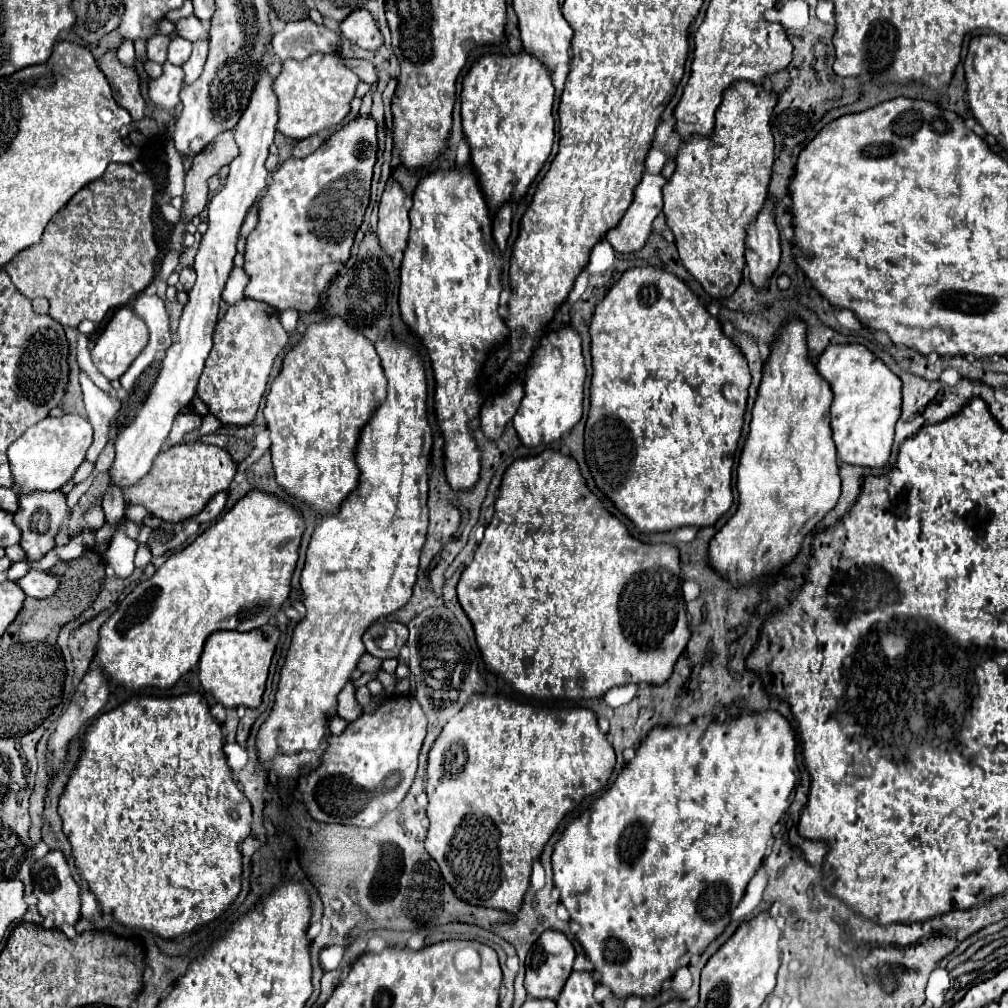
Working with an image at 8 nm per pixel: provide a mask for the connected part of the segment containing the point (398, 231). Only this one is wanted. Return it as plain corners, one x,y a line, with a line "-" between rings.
388,180
388,186
384,188
382,200
380,200
380,220
378,220
378,240
380,246
392,256
398,258
408,240
410,220
408,220
408,208
406,208
406,194
402,186
396,180

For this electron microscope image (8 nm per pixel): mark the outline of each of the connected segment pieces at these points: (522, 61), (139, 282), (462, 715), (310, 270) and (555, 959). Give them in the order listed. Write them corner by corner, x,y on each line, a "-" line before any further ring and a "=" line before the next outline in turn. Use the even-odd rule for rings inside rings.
526,50
510,56
480,56
462,82
462,126
470,144
470,162
480,178
490,210
526,194
554,144
552,72
=
110,164
104,172
102,178
90,182
88,186
84,186
74,198
72,202
68,202
66,208
62,208
46,226
44,230
44,240
36,246
30,246
28,250
22,250
12,262
8,262
8,266
4,266
4,270
10,274
14,286
24,294
28,296
30,300
42,296
50,302
50,316
60,322
62,326
72,326
72,328
78,328
78,324
82,320
94,320
94,322
100,322
106,312
110,308
118,308
118,306
126,306
130,304
152,280
154,280
154,260
156,260
156,254
158,254
158,246
154,242
154,226
152,226
152,208
154,208
154,194
156,194
156,186
154,186
154,180
148,176
148,174
142,174
142,172
136,172
130,164
=
472,694
470,700
464,704
464,708
448,720
448,724
442,728
436,744
430,750
428,756
428,778
426,778
426,794
428,794
428,836
426,836
426,850
428,854
438,862
444,880
456,890
456,896
464,902
476,904
476,906
488,906
496,910
506,910
516,914
520,910
522,898
530,886
530,870
532,860
540,858
544,844
552,836
552,832
558,828
560,820
574,810
584,796
590,796
598,792
602,786
606,786
612,768
616,764
614,748
608,742
606,734
600,732
596,714
588,708
562,708
558,712
548,708
536,708
536,706
522,706
520,702
514,702
510,698
498,696
498,694
=
358,116
354,122
348,122
344,128
334,132
320,146
320,150
312,152
306,158
288,158
272,174
268,192
260,200
258,226
246,238
244,270
250,274
250,282
244,292
246,298
268,302
276,310
296,308
298,312
310,312
318,306
322,290
350,258
354,234
360,228
364,212
368,208
376,152
376,120
372,120
372,116
=
546,930
540,934
540,938
532,944
526,956
526,990
534,998
552,998
556,1000
560,996
560,990
564,988
568,976
572,974
574,964
574,946
566,938
566,934
558,930

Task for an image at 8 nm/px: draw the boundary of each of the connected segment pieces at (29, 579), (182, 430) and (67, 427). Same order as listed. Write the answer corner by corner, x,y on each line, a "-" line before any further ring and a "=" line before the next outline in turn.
30,570
24,578
18,580
18,586
24,590
26,596
46,598
46,596
50,596
56,590
58,578
50,576
46,572
40,572
40,570
=
192,412
178,414
178,416
176,416
176,422
174,422
174,426
172,426
172,432
170,432
168,440
166,440
166,446
174,446
174,444
182,442
184,434
196,430
201,426
201,423
202,418
196,416
196,414
192,414
=
64,414
60,418
44,418
36,426
28,428
10,448
8,448
8,460
14,476
14,486
20,486
22,492
30,490
60,490
76,472
76,468
84,462
84,454
92,444
92,426
86,418
78,414

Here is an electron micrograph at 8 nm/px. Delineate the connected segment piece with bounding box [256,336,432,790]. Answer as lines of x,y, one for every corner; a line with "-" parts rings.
386,336
376,340
376,352
382,360
382,368
384,368
384,374
388,378
388,394
386,394
386,400
384,404
380,404
372,418
368,420
368,424
362,428
360,432
360,440
358,440
358,446
356,446
356,466
360,470
360,482
358,486
348,494
348,498
340,504
340,510
336,514
328,514
328,516
322,516
320,518
320,524
316,526
314,534
312,534
312,540
310,540
310,546
306,550
306,566
302,570
302,578
300,578
300,586
302,586
302,592
304,592
304,606
308,610
306,618
294,628
294,634
292,634
292,644
290,644
290,650
288,650
288,656
286,656
286,664
282,668
282,674
280,674
280,684
278,684
278,692
276,692
276,702
274,702
274,708
272,708
272,714
268,716
268,720
262,724
260,732
258,732
258,756
260,756
260,762
266,766
268,772
274,772
278,778
280,778
280,788
282,790
288,790
288,784
290,780
296,780
300,772
306,772
310,770
312,766
318,766
324,750
326,750
326,740
330,736
330,730
328,730
328,720
330,716
336,716
336,696
338,692
344,688
344,684
350,680
350,674
354,672
356,668
356,662
358,658
366,652
364,650
364,644
362,644
362,634
366,632
366,628
376,622
378,618
382,616
388,616
396,610
400,610
412,596
412,586
416,582
416,572
418,572
418,562
420,562
420,552
422,552
422,546
424,546
424,540
426,540
426,534
428,534
428,506
426,506
426,498
428,498
428,462
430,462
430,448
432,448
432,430
430,430
430,424
428,424
428,416
426,416
426,370
424,370
424,362
422,362
422,356
418,352
418,348
402,342
402,340
388,340

